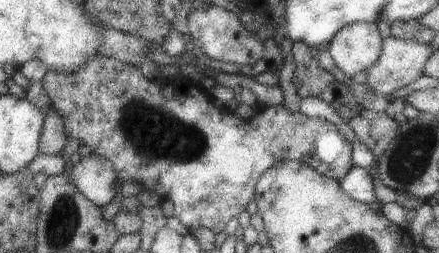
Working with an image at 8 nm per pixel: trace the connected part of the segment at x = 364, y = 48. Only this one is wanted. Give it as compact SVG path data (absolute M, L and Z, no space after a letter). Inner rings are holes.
M353 22L331 38L325 57L335 70L353 77L378 62L383 43L376 22Z

